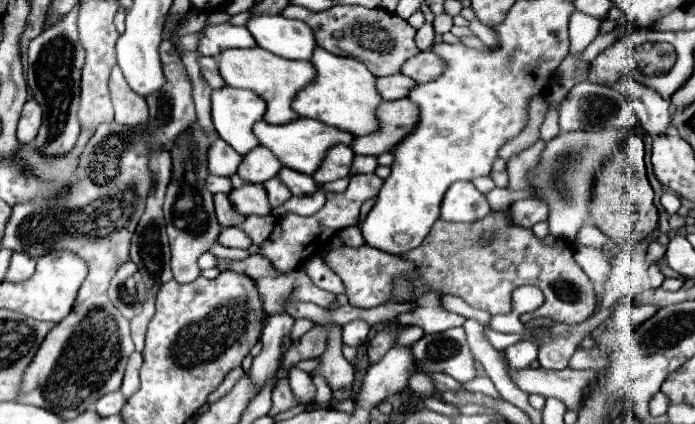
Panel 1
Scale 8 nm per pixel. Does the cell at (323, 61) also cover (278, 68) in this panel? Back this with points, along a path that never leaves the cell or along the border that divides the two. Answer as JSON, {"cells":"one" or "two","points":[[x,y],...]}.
{"cells":"two","points":[[301,117],[292,108],[292,104],[298,92],[316,80],[316,68],[314,68],[311,61]]}

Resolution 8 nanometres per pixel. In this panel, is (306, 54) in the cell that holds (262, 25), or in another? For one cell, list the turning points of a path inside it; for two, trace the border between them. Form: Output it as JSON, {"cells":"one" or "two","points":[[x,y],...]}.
{"cells":"one","points":[[287,42],[306,48]]}

